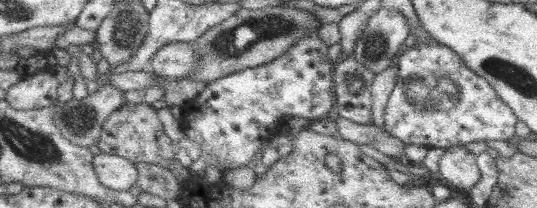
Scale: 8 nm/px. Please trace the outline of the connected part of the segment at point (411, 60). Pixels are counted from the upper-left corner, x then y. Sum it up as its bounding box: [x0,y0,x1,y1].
[382,39,518,148]

